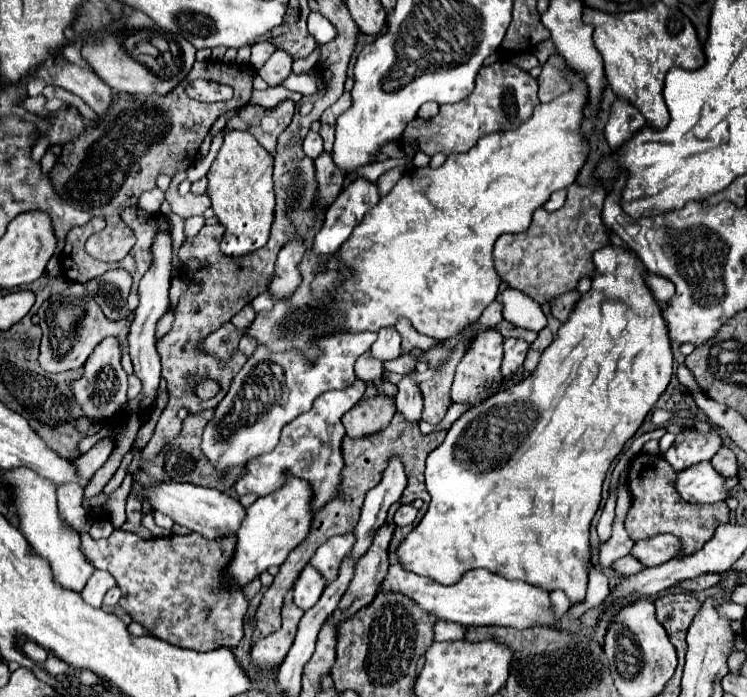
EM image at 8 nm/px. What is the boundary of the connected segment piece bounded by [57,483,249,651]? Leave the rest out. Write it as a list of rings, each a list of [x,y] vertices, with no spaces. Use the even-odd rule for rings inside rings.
[[[75,483],[57,487],[57,501],[59,501],[59,517],[63,519],[63,523],[81,535],[81,551],[87,557],[87,561],[95,569],[105,569],[115,577],[117,587],[123,593],[123,597],[119,599],[119,605],[131,615],[133,621],[143,623],[151,631],[151,635],[185,649],[213,651],[219,647],[237,647],[237,643],[243,637],[243,617],[247,613],[249,601],[243,595],[243,591],[227,591],[221,583],[221,569],[231,559],[233,555],[231,549],[235,549],[233,535],[217,537],[215,541],[211,541],[199,533],[189,533],[183,537],[167,535],[167,537],[143,541],[135,533],[127,533],[119,529],[119,531],[113,531],[113,535],[107,539],[93,539],[89,535],[91,517],[81,513],[83,487]]]

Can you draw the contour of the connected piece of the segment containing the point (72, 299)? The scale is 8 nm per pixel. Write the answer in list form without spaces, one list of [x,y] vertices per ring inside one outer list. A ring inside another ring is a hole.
[[[73,283],[71,289],[67,289],[61,295],[51,295],[37,311],[41,317],[41,329],[43,339],[39,346],[39,364],[47,373],[61,373],[75,367],[83,367],[87,357],[93,353],[95,345],[109,337],[119,335],[123,329],[129,327],[131,321],[109,321],[99,305],[93,301],[93,297],[87,295],[85,285]]]

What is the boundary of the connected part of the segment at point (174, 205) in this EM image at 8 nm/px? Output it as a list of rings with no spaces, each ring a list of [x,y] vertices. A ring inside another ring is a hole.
[[[186,171],[176,174],[171,180],[167,193],[165,193],[166,201],[171,205],[171,211],[183,219],[187,219],[191,215],[203,215],[203,211],[211,205],[207,195],[193,195],[193,193],[179,195],[178,186],[186,179]]]

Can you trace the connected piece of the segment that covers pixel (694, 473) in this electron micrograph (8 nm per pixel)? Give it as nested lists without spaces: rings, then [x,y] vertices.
[[[709,461],[681,471],[677,475],[677,491],[689,503],[717,503],[731,497],[731,491],[725,487],[725,477]]]

